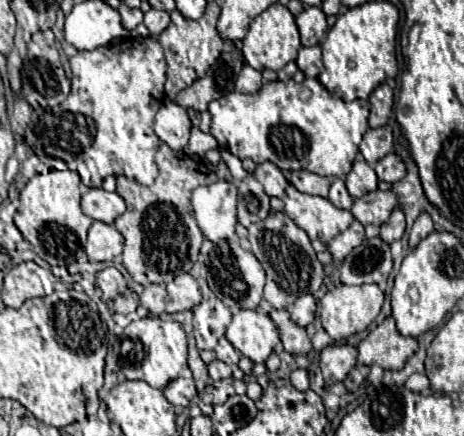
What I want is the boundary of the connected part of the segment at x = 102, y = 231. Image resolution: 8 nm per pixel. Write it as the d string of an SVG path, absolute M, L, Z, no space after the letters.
M93 221L85 251L89 261L113 261L123 251L123 237L113 225Z

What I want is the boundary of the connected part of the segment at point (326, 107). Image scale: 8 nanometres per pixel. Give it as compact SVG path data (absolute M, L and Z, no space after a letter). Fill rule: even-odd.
M293 79L287 81L271 81L265 83L257 93L243 95L243 93L225 93L221 99L209 103L211 113L211 135L219 141L223 149L237 155L239 159L253 159L255 163L271 161L281 171L311 171L323 177L345 177L353 165L357 155L357 147L361 143L363 134L367 131L367 115L369 115L369 101L357 99L351 103L341 101L337 95L329 93L319 79L305 79L301 85ZM307 87L311 91L309 99L299 97L299 89Z

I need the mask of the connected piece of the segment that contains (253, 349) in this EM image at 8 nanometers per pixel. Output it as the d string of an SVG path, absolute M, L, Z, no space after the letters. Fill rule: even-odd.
M241 309L233 315L225 337L253 363L265 363L279 343L279 333L271 317L251 309Z

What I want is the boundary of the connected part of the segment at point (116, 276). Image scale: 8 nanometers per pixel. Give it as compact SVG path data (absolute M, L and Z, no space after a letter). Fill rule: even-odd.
M107 267L103 271L97 273L97 285L103 293L103 301L113 301L117 295L121 295L127 289L125 277L115 269L115 267Z

